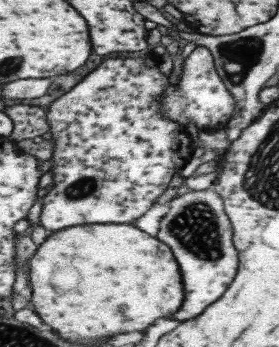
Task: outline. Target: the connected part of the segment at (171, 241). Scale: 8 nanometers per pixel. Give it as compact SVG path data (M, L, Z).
M214 186L176 196L169 206L171 210L161 220L158 237L167 245L173 245L177 261L181 261L185 289L191 293L185 299L185 309L173 315L173 318L187 321L199 317L209 305L213 305L225 295L233 279L236 279L241 262L233 245L233 224L225 212L224 197Z

